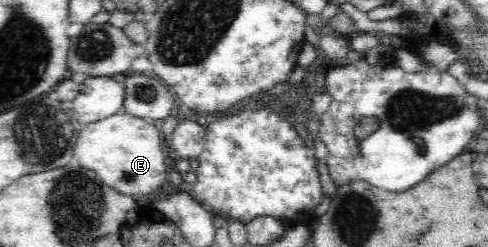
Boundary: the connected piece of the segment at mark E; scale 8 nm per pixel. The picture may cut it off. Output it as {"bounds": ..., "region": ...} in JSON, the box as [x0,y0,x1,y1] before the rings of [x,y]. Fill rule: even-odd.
{"bounds":[73,111,169,198],"region":[[[123,111],[104,118],[100,122],[83,125],[73,148],[74,159],[79,166],[94,171],[106,186],[116,192],[124,196],[143,198],[145,194],[150,194],[150,192],[154,192],[156,188],[162,186],[162,183],[168,180],[169,176],[169,173],[166,172],[166,158],[162,154],[162,145],[165,139],[162,137],[161,131],[158,132],[156,128],[159,128],[159,124],[150,123],[143,118],[132,116]]]}

